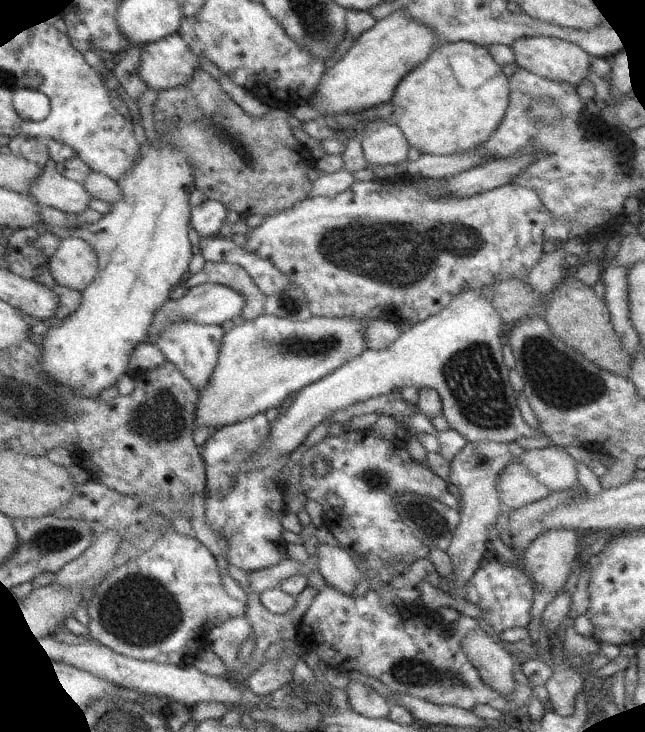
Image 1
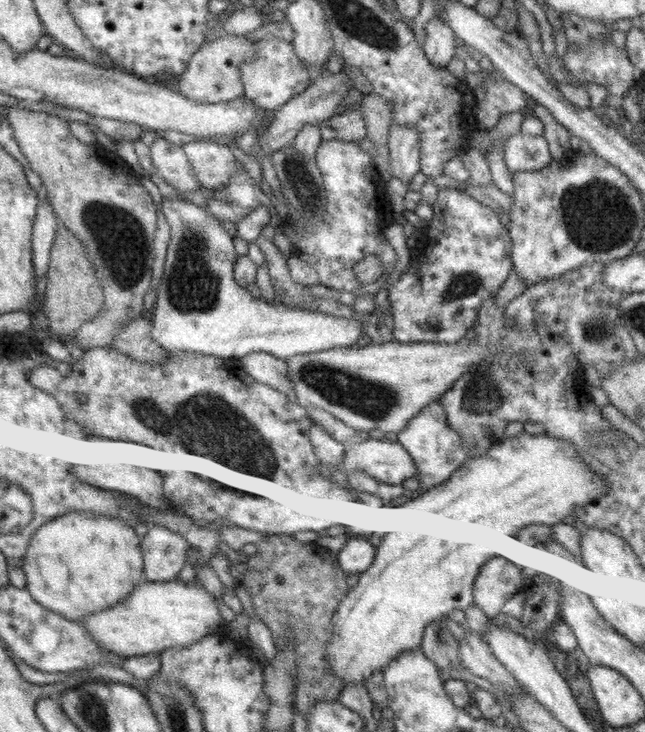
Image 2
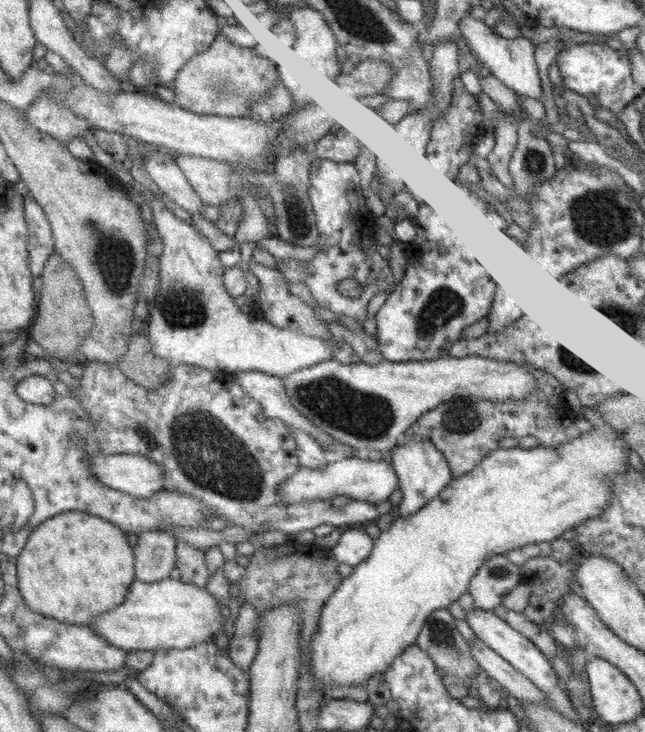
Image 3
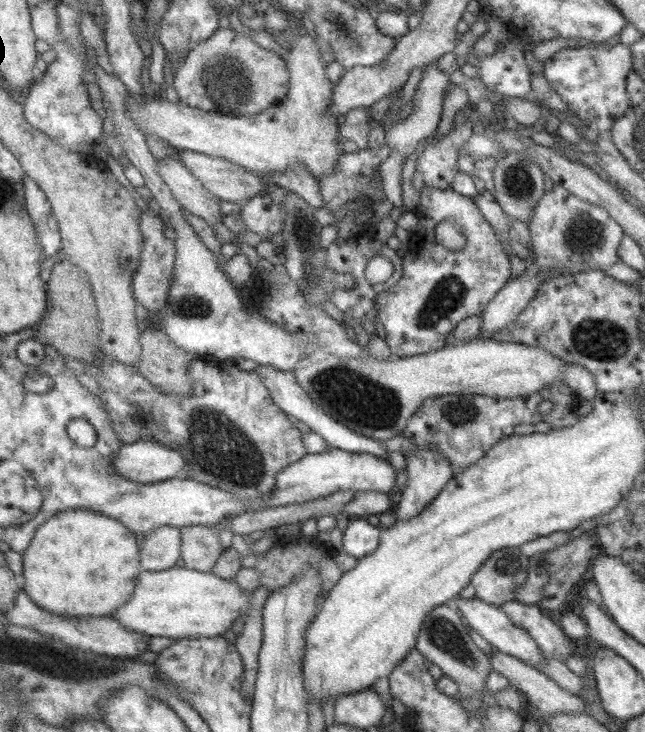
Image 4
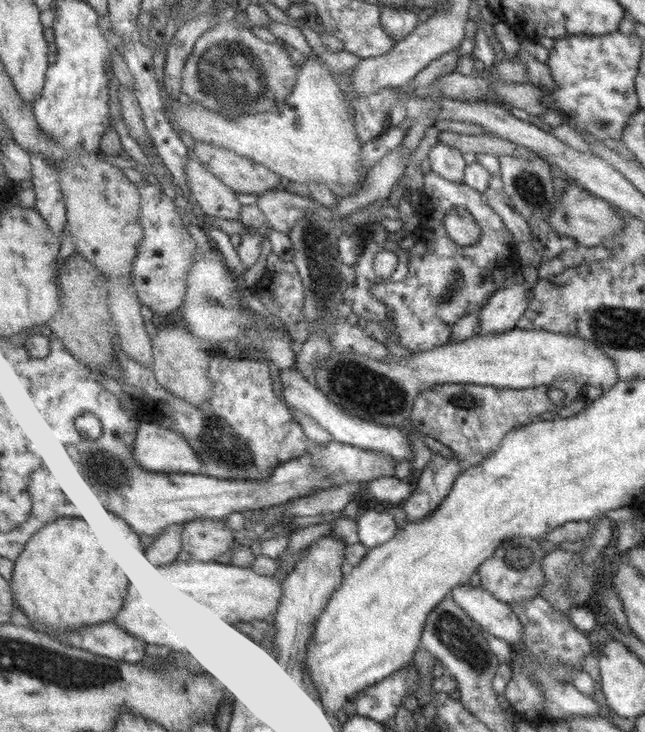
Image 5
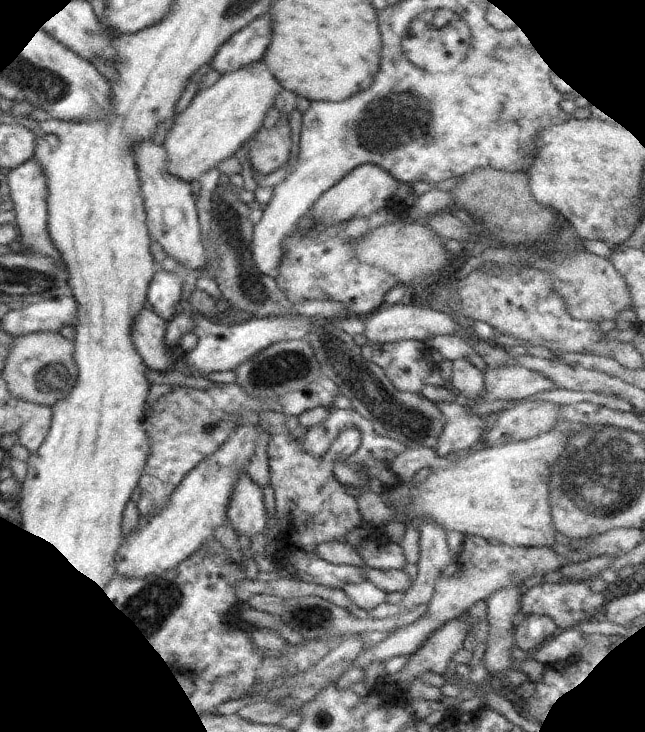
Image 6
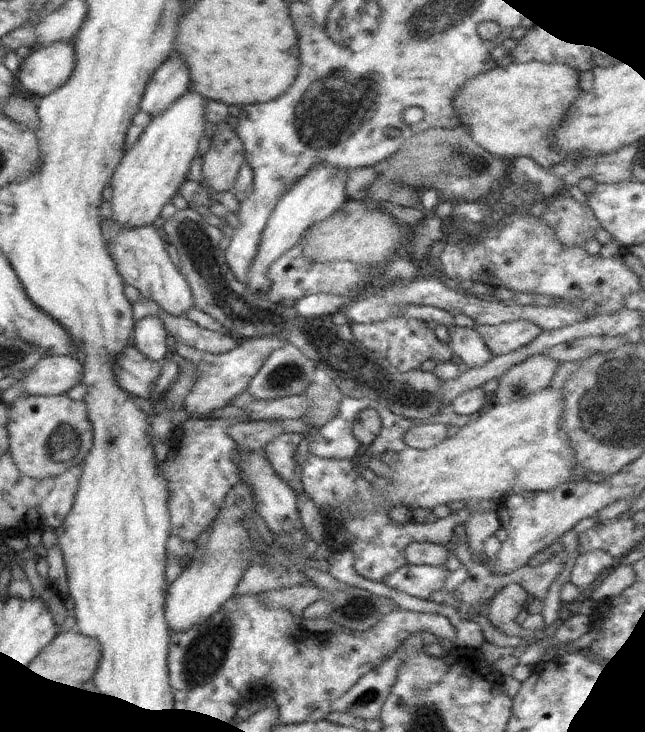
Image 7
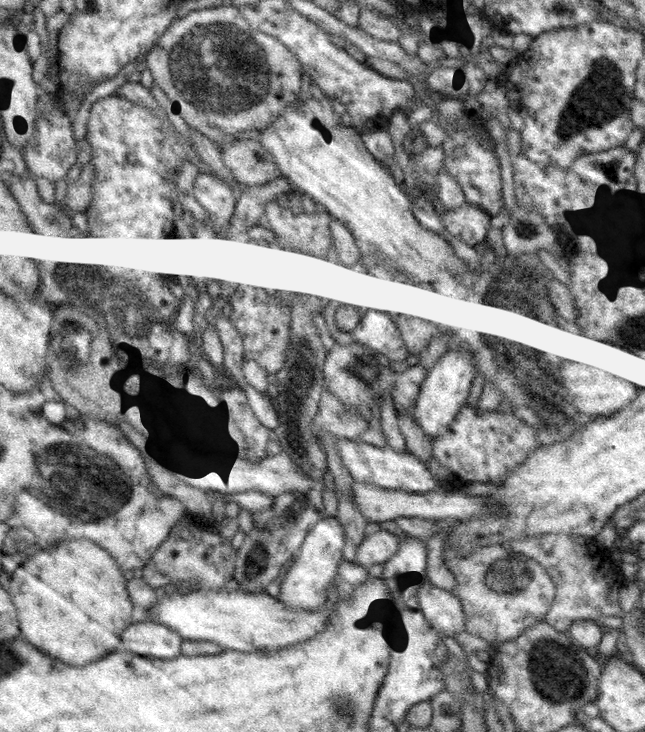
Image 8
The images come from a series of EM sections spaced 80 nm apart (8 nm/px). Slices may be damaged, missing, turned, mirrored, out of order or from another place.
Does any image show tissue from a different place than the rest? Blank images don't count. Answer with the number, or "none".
none

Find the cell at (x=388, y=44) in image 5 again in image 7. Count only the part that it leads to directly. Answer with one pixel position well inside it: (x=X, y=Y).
(x=616, y=537)

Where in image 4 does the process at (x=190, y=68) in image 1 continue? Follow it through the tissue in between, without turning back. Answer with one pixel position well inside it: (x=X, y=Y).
(x=363, y=710)

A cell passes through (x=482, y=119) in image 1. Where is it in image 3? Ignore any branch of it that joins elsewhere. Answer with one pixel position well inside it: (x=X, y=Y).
(x=74, y=566)

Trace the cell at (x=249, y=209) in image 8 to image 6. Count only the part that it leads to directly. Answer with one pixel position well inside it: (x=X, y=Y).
(x=469, y=382)

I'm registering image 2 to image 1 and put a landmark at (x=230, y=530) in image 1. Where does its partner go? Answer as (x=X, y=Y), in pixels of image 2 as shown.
(x=482, y=248)

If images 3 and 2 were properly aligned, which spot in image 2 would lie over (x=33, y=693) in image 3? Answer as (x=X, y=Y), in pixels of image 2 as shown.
(x=41, y=694)

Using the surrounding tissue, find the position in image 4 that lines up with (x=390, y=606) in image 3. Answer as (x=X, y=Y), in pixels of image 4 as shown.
(x=393, y=602)

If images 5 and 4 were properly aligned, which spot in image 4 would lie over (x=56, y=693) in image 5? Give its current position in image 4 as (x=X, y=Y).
(x=62, y=689)

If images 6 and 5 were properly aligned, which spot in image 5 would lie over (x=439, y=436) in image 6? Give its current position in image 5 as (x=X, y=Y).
(x=310, y=224)

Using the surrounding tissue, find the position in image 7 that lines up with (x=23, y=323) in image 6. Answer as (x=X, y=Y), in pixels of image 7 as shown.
(x=22, y=397)

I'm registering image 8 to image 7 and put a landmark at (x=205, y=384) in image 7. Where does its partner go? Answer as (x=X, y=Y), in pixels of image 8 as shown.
(x=388, y=484)

